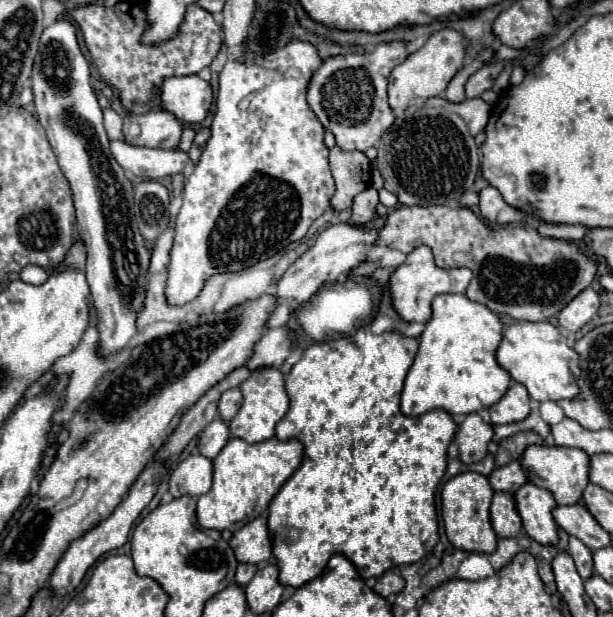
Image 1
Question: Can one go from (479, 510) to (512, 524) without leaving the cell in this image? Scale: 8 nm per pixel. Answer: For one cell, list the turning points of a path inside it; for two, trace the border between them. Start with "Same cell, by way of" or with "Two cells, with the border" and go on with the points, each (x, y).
Two cells, with the border (496, 493), (493, 496), (489, 514), (491, 526), (493, 527), (495, 534), (498, 536), (498, 539)

